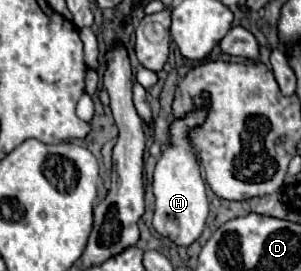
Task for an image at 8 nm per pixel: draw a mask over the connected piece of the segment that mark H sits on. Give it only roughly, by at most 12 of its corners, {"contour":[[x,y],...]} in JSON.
{"contour":[[195,109],[171,125],[153,175],[153,227],[179,247],[209,215],[189,129]]}

